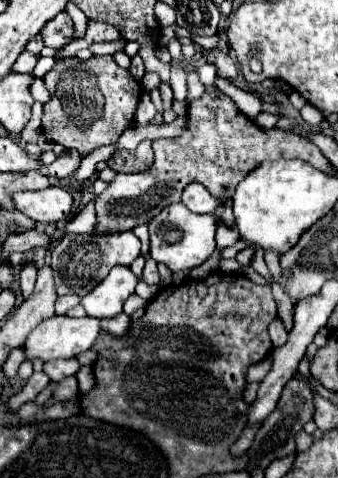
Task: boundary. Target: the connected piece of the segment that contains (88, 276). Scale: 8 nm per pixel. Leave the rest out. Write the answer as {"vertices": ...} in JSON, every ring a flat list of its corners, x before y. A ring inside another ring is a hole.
{"vertices":[[115,232,115,234,65,234,53,250,51,268,57,296,89,294,107,272,121,264,129,266,139,256,139,238,133,232]]}

